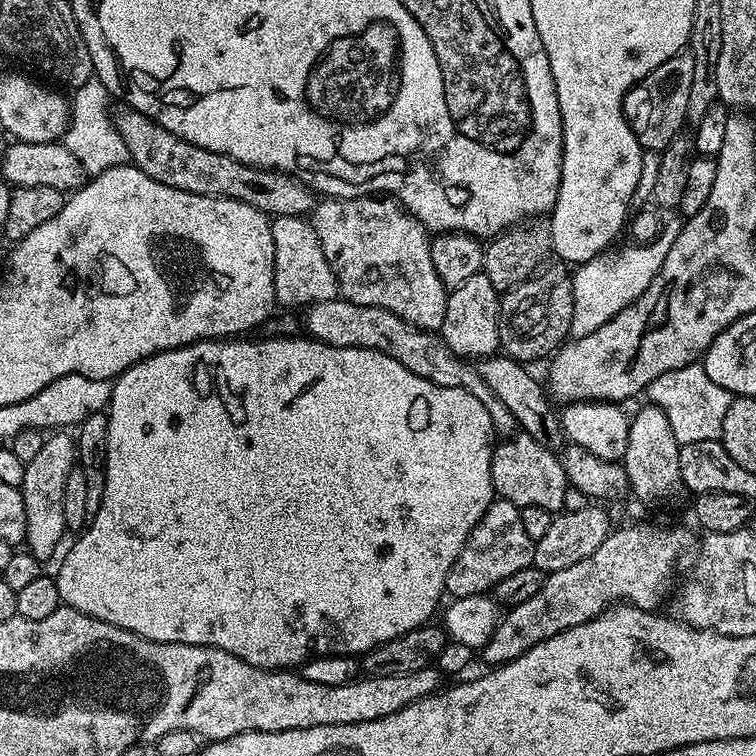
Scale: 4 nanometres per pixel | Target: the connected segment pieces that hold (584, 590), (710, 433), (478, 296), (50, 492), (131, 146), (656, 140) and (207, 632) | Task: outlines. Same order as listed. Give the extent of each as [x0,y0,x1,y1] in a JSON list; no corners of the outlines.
[[482,524,684,666],[646,363,734,444],[438,270,501,362],[24,434,77,561],[114,106,318,218],[624,50,694,153],[55,334,494,670]]

